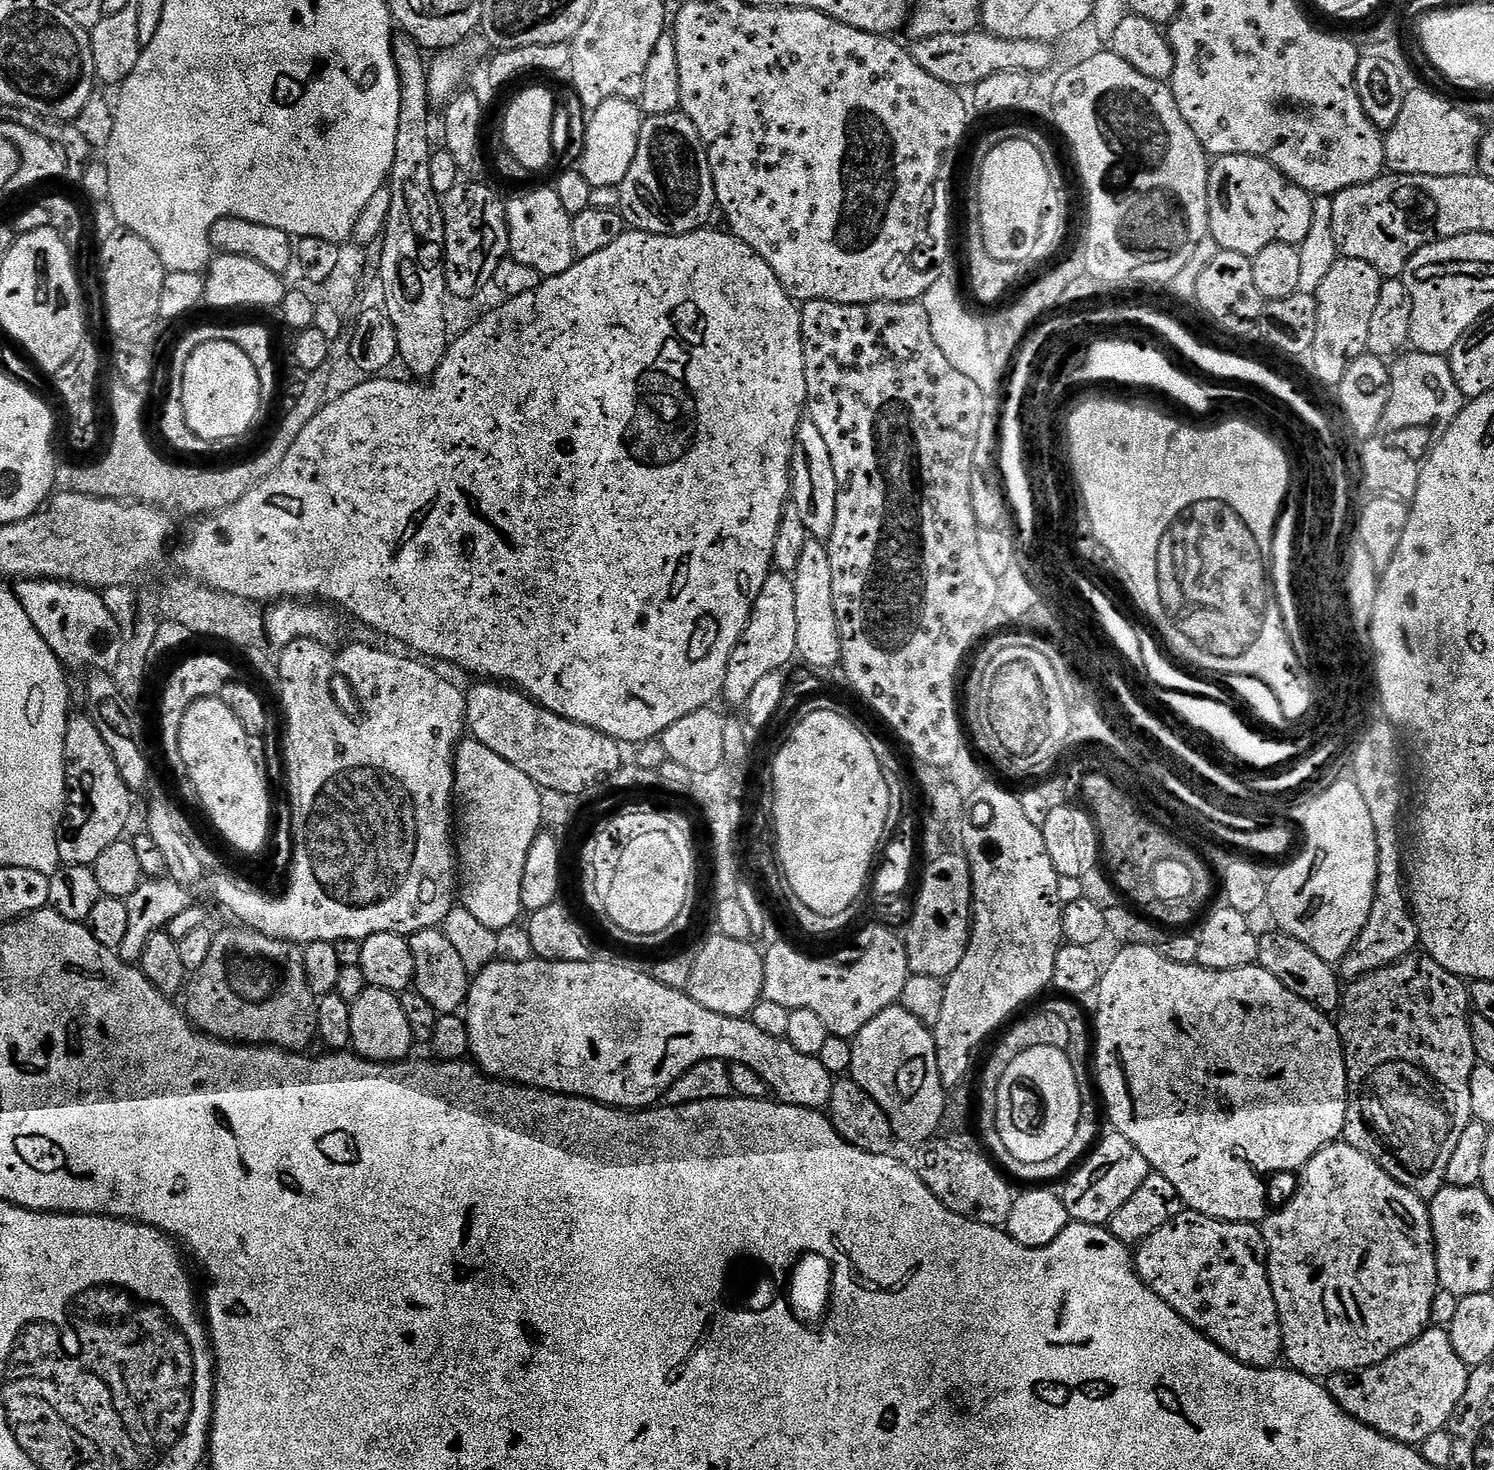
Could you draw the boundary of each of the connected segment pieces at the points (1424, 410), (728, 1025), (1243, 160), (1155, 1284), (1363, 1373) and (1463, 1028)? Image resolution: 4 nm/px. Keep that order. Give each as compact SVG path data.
M1408 350L1396 362L1390 368L1388 405L1382 416L1384 432L1380 436L1431 436L1436 440L1458 418L1466 403L1455 384L1449 361L1443 356Z
M720 1017L720 1059L730 1066L741 1064L750 1066L750 1070L758 1070L758 1074L766 1078L771 1095L781 1103L817 1110L831 1103L835 1079L819 1057L801 1054L786 1038L774 1038L758 1030L751 1018Z
M1230 154L1211 161L1208 170L1208 231L1221 251L1257 256L1271 244L1301 245L1310 233L1313 197L1260 156Z
M1200 1218L1195 1222L1185 1234L1184 1244L1166 1253L1156 1269L1143 1269L1144 1283L1187 1324L1192 1324L1238 1362L1255 1368L1273 1367L1281 1359L1284 1339L1268 1277L1263 1231L1256 1224L1232 1224L1229 1220Z
M1429 1326L1420 1333L1417 1340L1411 1340L1405 1348L1399 1348L1380 1364L1361 1368L1357 1373L1337 1372L1327 1381L1326 1387L1336 1399L1336 1404L1342 1406L1342 1410L1358 1422L1400 1444L1420 1446L1423 1440L1430 1439L1435 1432L1443 1433L1447 1429L1448 1420L1466 1391L1469 1373L1468 1365L1462 1362L1462 1358L1458 1358L1447 1331L1440 1326Z
M1413 954L1360 977L1358 983L1349 988L1352 989L1346 992L1348 1016L1338 1020L1338 1024L1345 1033L1356 1035L1349 1040L1347 1037L1347 1047L1360 1048L1364 1055L1368 1069L1360 1088L1360 1112L1374 1131L1384 1135L1384 1140L1363 1140L1358 1133L1349 1131L1347 1143L1374 1158L1390 1178L1421 1196L1425 1202L1431 1201L1445 1187L1446 1166L1450 1166L1450 1158L1462 1139L1462 1130L1466 1130L1473 1120L1470 1074L1478 1061L1470 1023L1469 985L1461 977L1438 966L1438 962L1426 954Z

